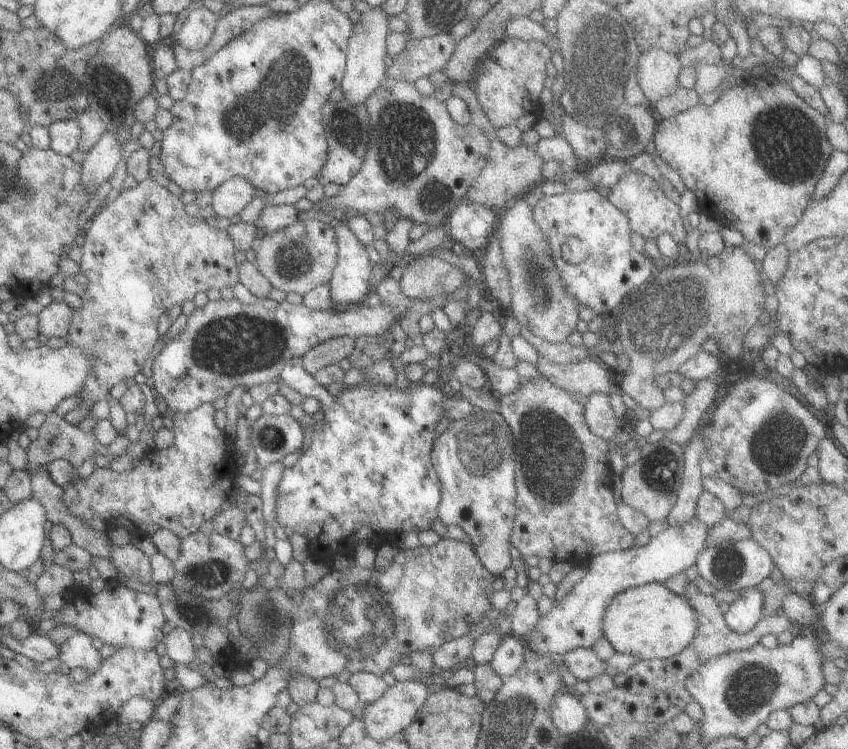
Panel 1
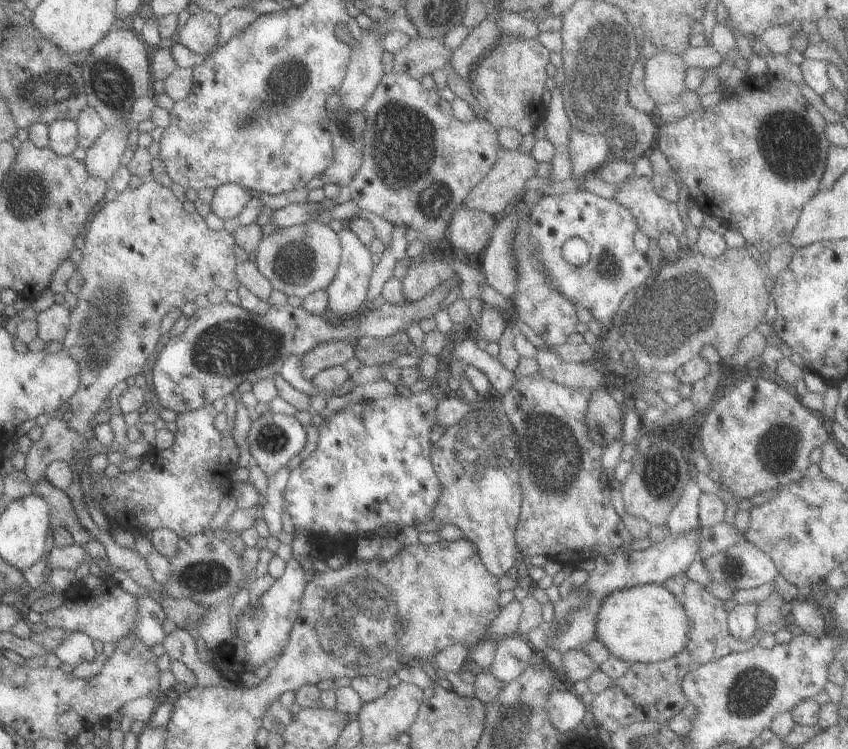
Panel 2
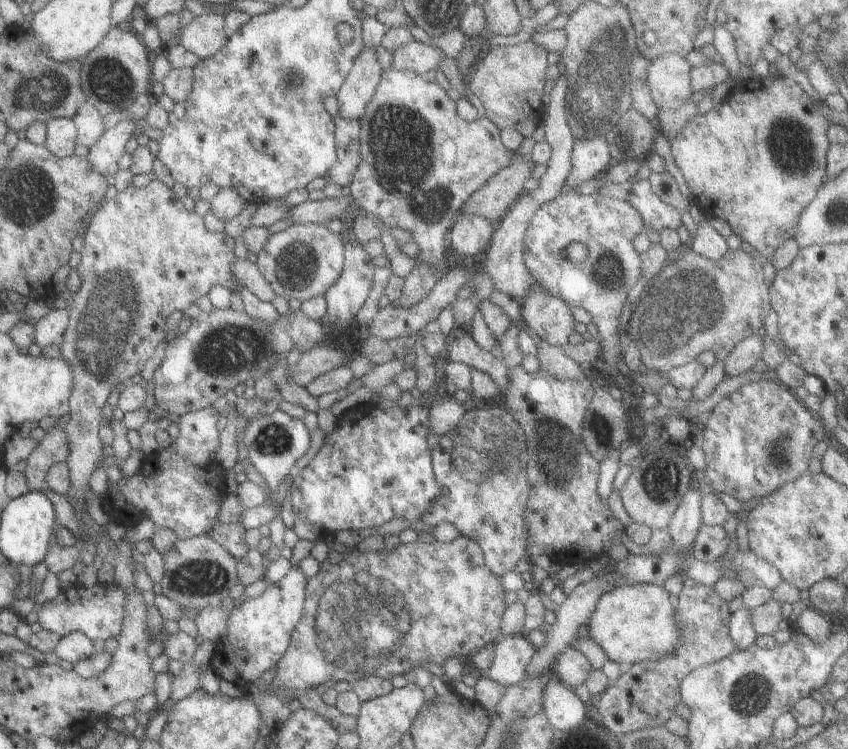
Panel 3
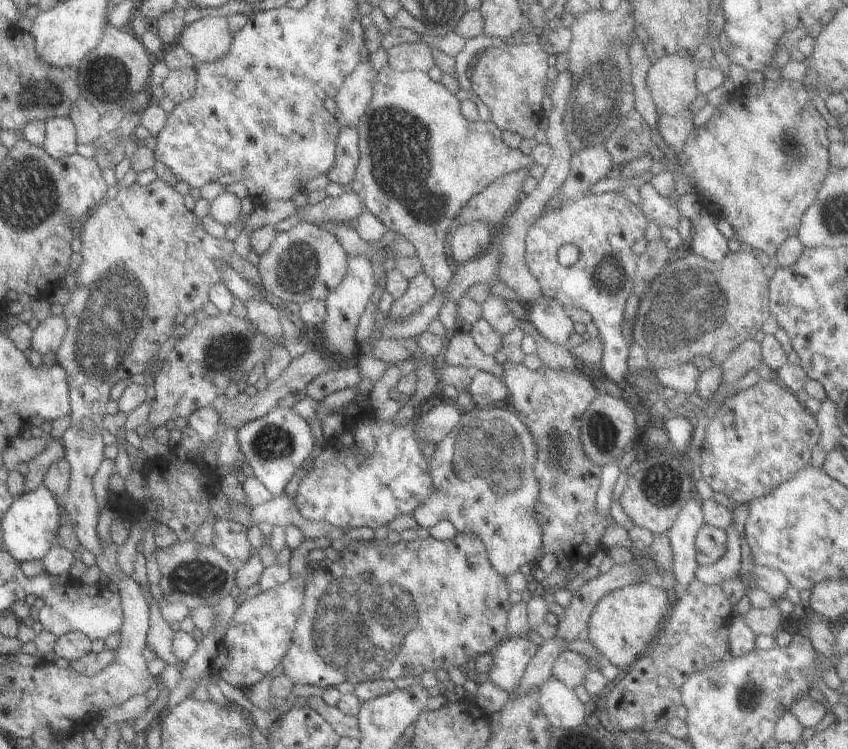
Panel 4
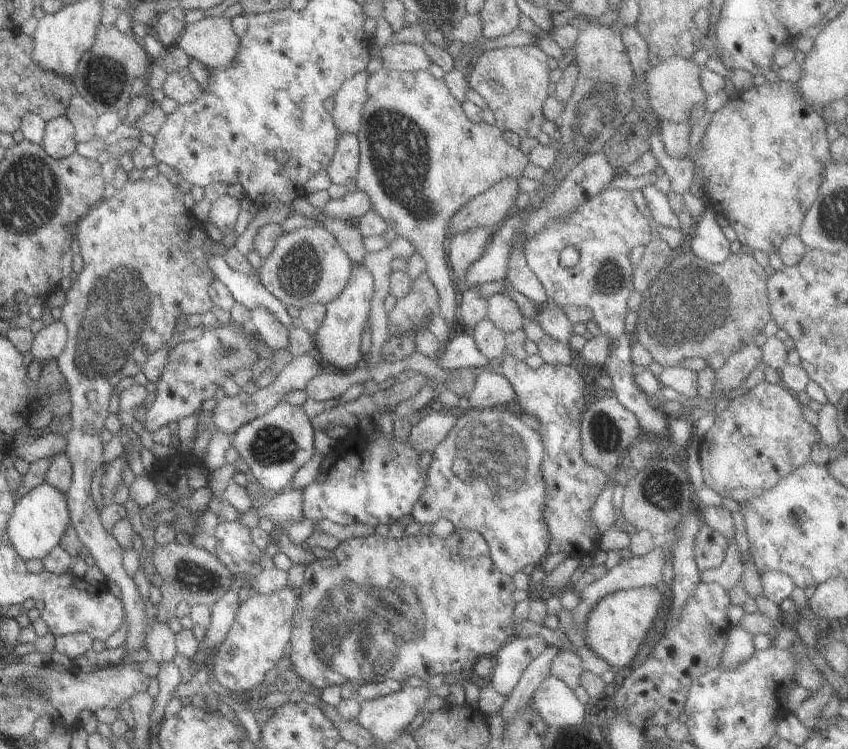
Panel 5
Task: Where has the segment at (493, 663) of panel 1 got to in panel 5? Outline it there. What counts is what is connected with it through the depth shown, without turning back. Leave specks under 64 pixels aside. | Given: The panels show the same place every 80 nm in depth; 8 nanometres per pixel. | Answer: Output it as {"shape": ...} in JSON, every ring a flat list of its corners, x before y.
{"shape":[[513,636,493,654,494,667,489,675,489,686,506,697,525,667,544,651,547,643,540,636]]}

